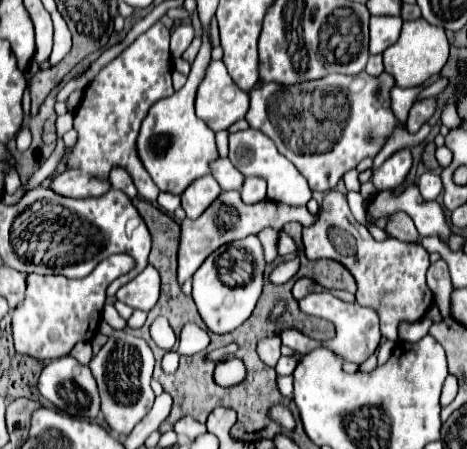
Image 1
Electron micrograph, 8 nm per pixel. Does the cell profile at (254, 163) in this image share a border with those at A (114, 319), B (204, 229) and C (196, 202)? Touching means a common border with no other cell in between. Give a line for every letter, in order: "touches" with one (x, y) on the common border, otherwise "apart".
A: apart
B: touches (285, 203)
C: apart

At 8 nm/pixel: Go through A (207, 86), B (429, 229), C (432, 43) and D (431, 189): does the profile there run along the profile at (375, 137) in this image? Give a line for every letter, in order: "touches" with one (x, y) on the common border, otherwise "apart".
A: touches (248, 105)
B: apart
C: touches (391, 76)
D: apart

